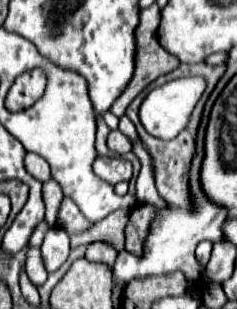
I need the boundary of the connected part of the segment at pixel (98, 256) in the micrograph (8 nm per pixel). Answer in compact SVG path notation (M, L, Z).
M95 241L87 247L87 253L85 253L87 259L91 261L101 261L101 263L107 263L107 265L113 265L115 257L117 257L117 251L111 243L105 243L105 241Z

